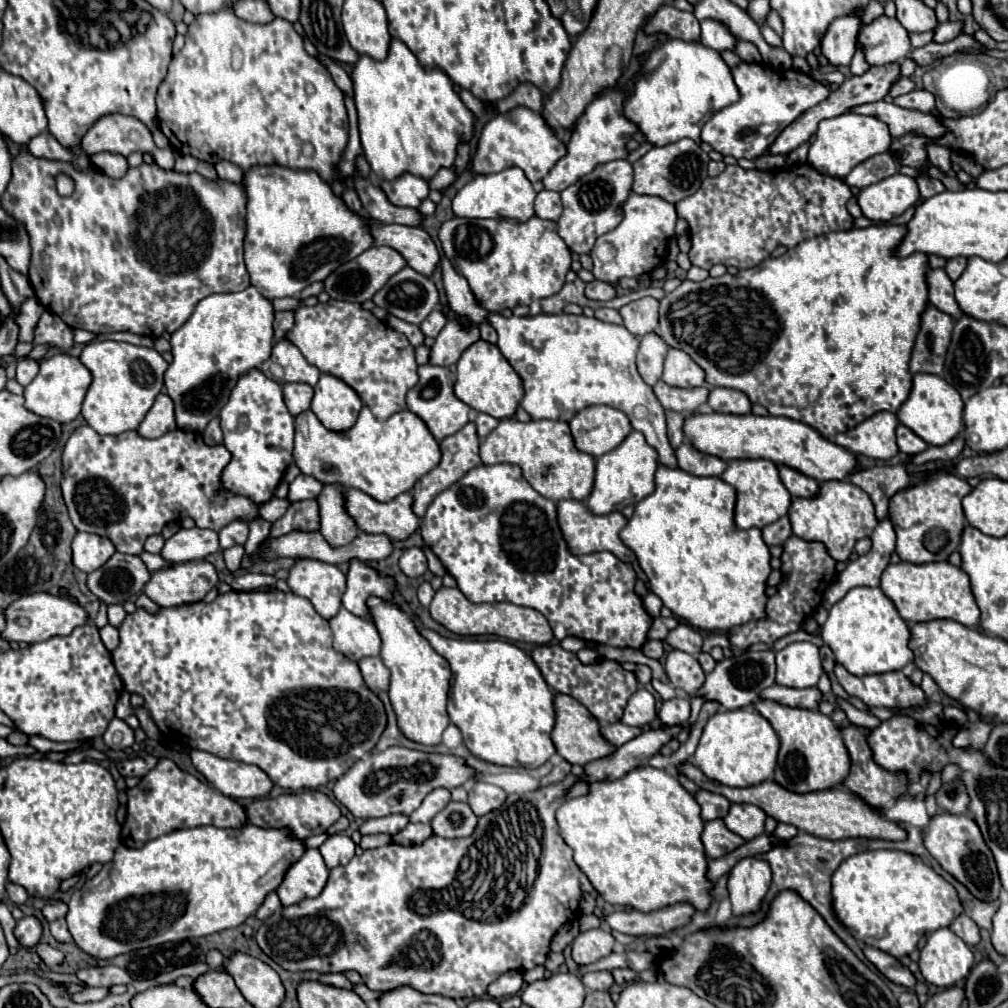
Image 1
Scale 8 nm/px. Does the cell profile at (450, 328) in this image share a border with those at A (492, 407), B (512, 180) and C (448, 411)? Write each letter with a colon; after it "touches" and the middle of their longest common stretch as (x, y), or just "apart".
A: touches (466, 348)
B: apart
C: touches (438, 365)

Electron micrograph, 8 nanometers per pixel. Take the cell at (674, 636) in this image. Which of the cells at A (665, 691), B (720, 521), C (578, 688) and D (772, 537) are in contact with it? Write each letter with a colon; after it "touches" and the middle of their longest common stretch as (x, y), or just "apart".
A: apart
B: touches (691, 625)
C: apart
D: apart

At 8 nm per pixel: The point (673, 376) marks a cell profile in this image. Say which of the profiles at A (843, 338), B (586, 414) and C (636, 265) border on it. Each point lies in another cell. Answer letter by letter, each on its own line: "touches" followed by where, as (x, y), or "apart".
A: touches (693, 360)
B: apart
C: apart

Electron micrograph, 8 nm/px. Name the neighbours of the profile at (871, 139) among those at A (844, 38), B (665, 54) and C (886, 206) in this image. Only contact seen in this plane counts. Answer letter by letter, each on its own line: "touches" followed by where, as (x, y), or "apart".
A: apart
B: apart
C: apart

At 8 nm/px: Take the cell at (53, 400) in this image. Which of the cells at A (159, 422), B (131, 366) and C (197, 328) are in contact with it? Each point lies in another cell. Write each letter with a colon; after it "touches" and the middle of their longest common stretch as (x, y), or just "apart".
A: apart
B: touches (89, 383)
C: apart

